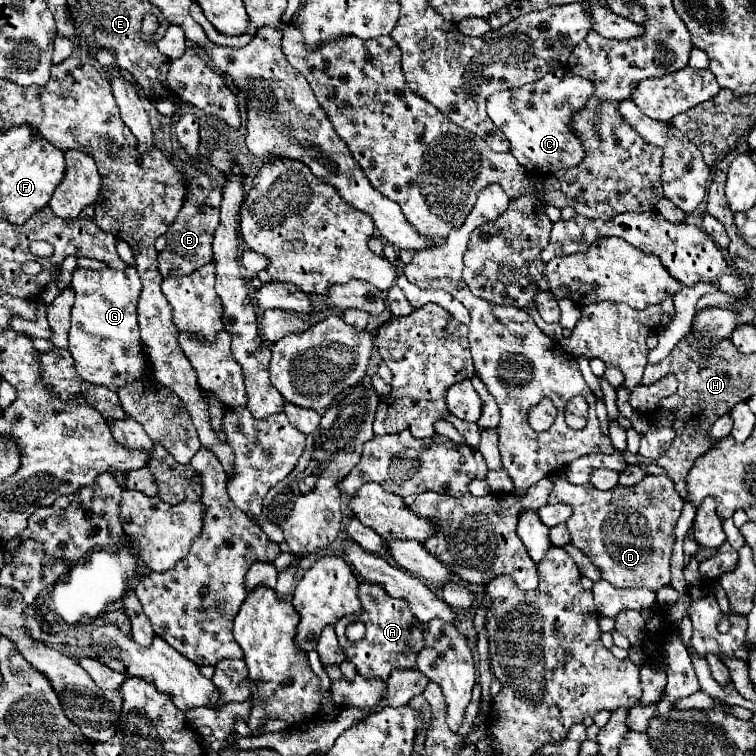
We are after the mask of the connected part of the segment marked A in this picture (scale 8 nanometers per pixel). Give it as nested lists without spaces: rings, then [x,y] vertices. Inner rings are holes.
[[[359,583],[359,599],[363,605],[363,611],[359,617],[347,617],[341,619],[335,625],[337,637],[341,647],[347,651],[349,661],[355,663],[357,673],[363,677],[379,677],[379,681],[387,681],[391,671],[395,669],[417,669],[415,661],[419,651],[423,649],[423,635],[427,631],[427,625],[421,623],[409,609],[407,601],[403,599],[391,599],[381,585],[373,583]],[[361,621],[365,625],[365,637],[361,641],[349,641],[345,635],[345,629],[349,623]]]

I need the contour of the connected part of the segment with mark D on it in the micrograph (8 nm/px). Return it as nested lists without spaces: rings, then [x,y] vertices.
[[[565,473],[551,475],[553,497],[547,499],[549,504],[567,503],[573,507],[573,517],[567,521],[573,545],[579,547],[601,571],[601,577],[617,589],[627,587],[647,587],[659,591],[669,585],[669,559],[675,543],[673,529],[683,509],[683,501],[673,489],[673,483],[667,475],[649,475],[647,481],[635,487],[615,487],[609,491],[599,491],[593,485],[571,485]]]

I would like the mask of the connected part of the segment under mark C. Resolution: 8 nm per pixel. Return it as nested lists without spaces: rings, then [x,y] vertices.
[[[551,69],[543,79],[535,81],[535,83],[527,83],[517,89],[493,93],[487,99],[487,115],[505,133],[507,141],[511,143],[511,153],[515,155],[519,165],[523,165],[529,173],[555,173],[559,169],[575,167],[585,157],[581,141],[571,131],[569,121],[571,121],[571,115],[589,101],[591,95],[593,95],[591,81],[587,81],[579,75],[573,75],[569,69]]]

